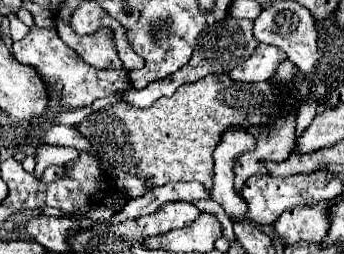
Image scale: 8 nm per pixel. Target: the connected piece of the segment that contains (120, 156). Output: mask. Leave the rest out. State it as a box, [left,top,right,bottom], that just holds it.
[78,75,282,189]

